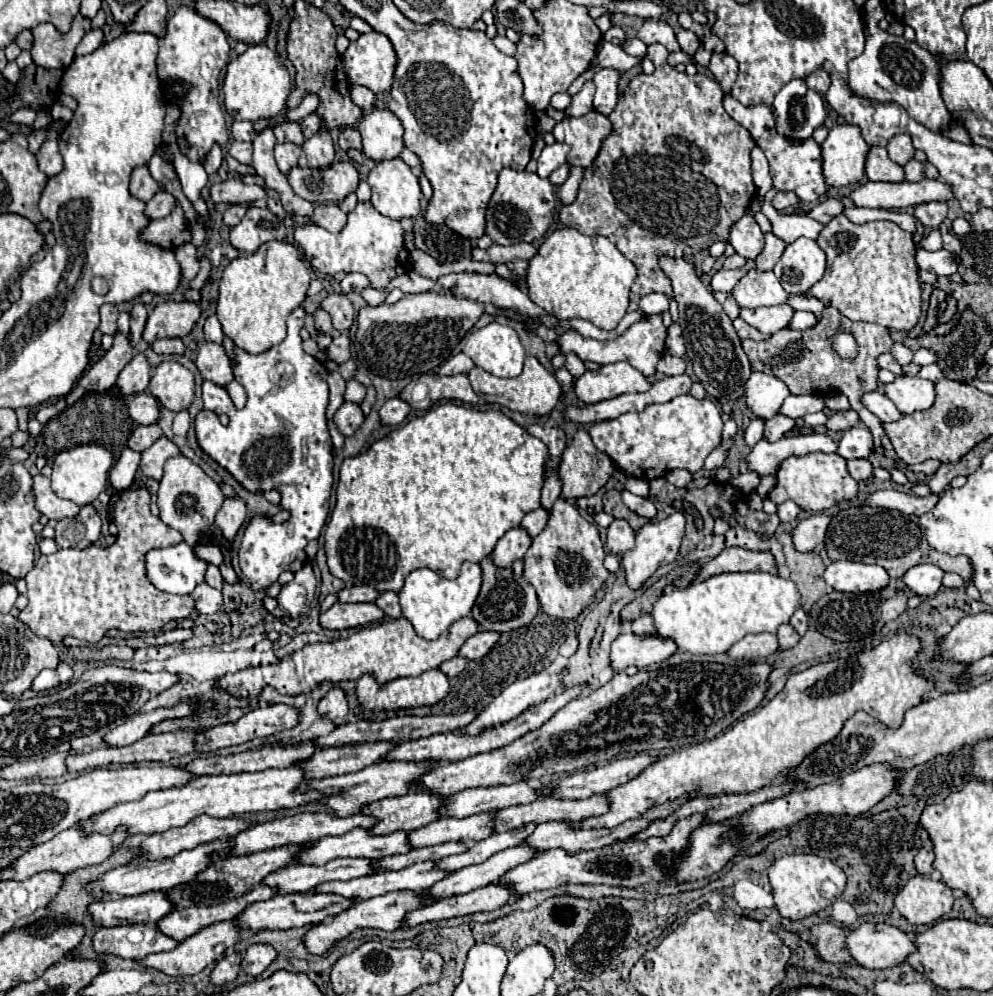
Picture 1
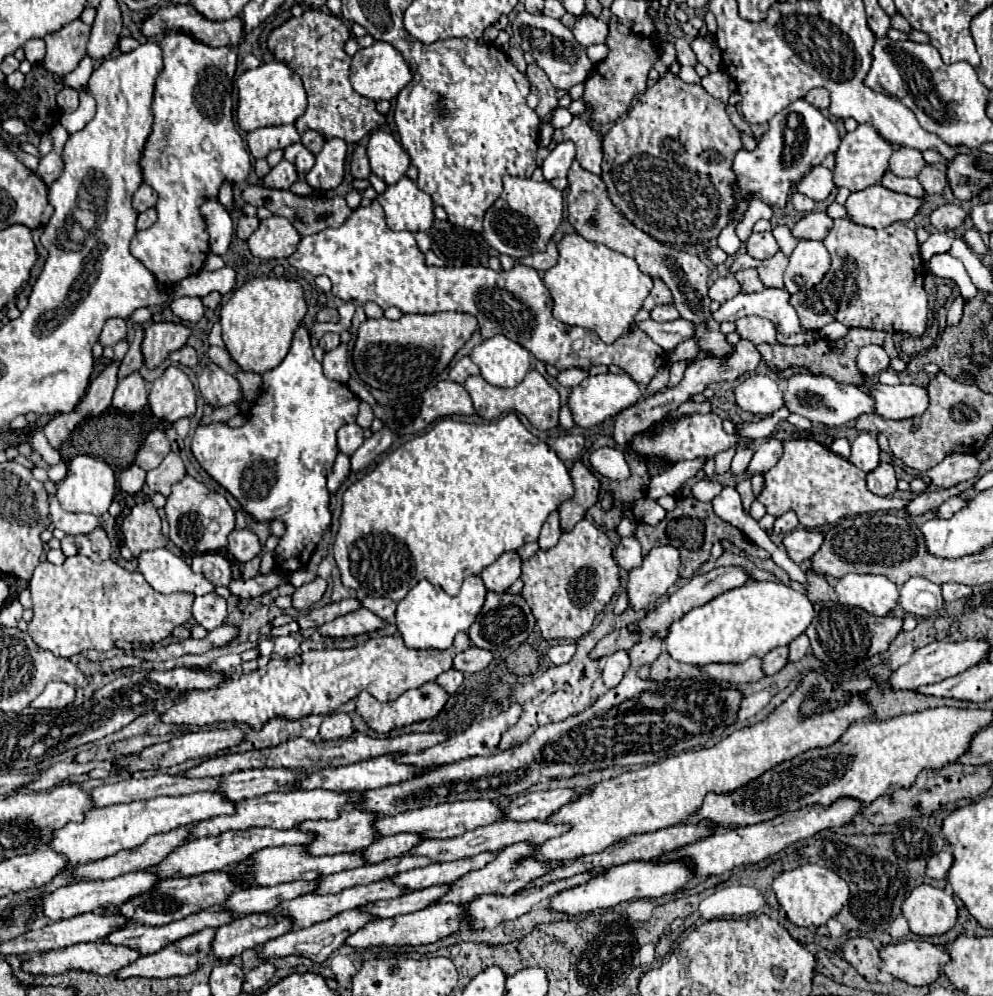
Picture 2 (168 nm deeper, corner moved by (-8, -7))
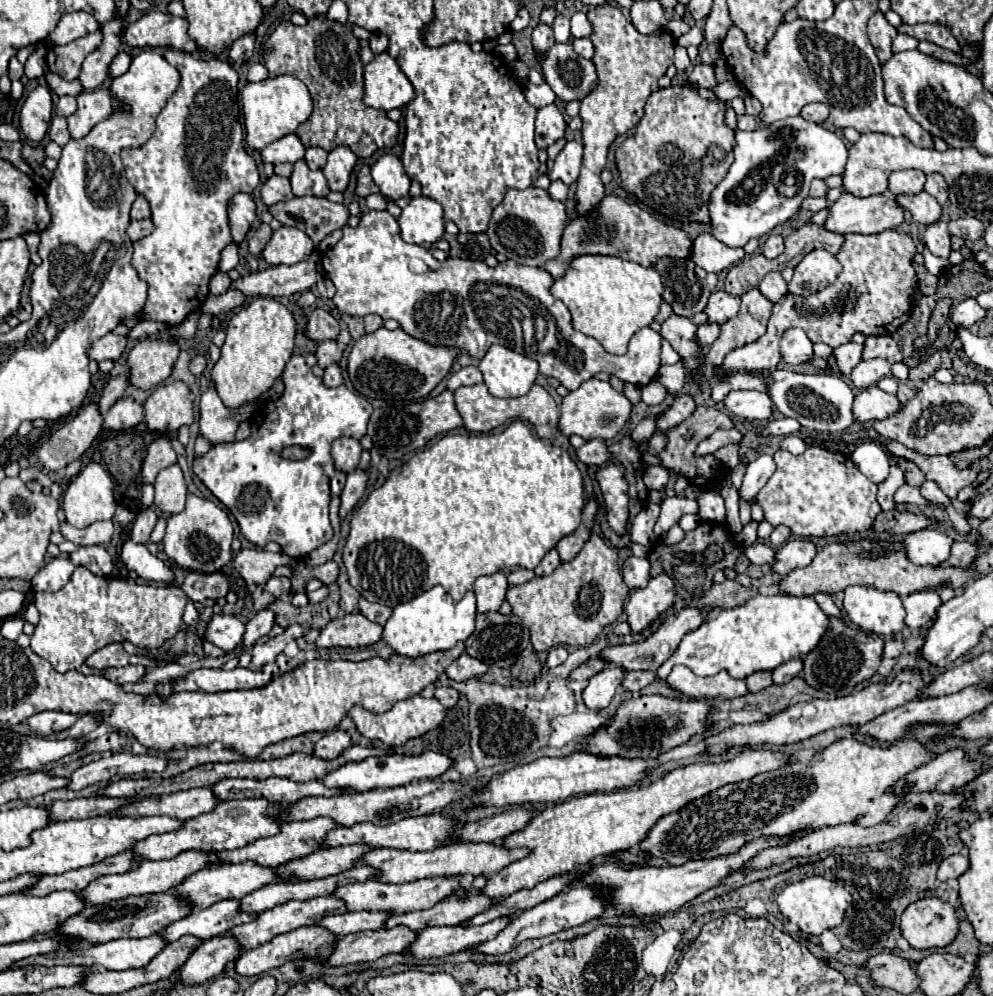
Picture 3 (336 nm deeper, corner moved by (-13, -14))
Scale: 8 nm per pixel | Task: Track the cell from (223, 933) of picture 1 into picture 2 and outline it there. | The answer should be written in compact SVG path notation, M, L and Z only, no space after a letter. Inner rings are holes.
M207 927L199 933L193 933L181 941L167 945L165 949L141 955L131 965L123 967L117 977L183 977L195 973L201 967L201 961L211 955L211 941L215 939L215 929Z

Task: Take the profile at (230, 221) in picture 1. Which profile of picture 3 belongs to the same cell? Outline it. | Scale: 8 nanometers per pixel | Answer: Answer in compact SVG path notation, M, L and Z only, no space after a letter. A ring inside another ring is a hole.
M260 224L260 228L254 232L254 236L252 236L250 242L248 242L250 254L252 254L252 256L260 256L270 238L272 238L272 228L270 228L268 224Z

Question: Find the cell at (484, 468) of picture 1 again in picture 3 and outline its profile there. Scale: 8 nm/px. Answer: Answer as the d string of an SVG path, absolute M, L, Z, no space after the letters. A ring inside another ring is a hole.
M514 420L506 430L496 432L496 434L466 434L466 436L448 434L448 436L442 436L438 442L426 446L424 450L418 450L408 462L394 468L390 472L390 476L386 478L386 482L380 488L372 490L370 496L366 498L366 502L360 506L360 510L354 512L354 516L350 520L350 536L348 536L346 546L344 546L344 566L348 570L350 584L368 602L378 602L378 604L394 608L402 602L412 600L414 596L422 594L424 590L428 590L436 584L444 586L444 590L458 602L458 600L462 600L462 596L468 590L472 590L472 584L478 576L490 576L496 572L510 574L516 568L534 570L540 564L540 560L544 558L544 554L548 550L552 550L560 538L572 534L578 528L584 504L586 504L584 480L582 480L582 472L578 470L576 462L570 458L570 454L564 448L554 446L554 444L544 442L538 436L534 436L532 430L524 422Z

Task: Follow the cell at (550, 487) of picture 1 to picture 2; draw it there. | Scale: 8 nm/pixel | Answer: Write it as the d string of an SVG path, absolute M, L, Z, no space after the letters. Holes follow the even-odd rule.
M553 511L549 515L549 519L543 523L541 535L539 535L539 547L541 549L549 549L557 543L557 539L561 537L561 521L559 521L559 511Z

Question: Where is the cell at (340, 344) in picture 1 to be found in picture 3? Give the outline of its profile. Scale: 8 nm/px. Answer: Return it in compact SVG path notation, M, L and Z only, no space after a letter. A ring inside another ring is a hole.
M332 364L332 366L328 366L328 368L324 370L324 378L322 378L322 382L324 382L324 386L328 386L328 388L336 388L336 386L340 386L340 384L344 382L338 364Z

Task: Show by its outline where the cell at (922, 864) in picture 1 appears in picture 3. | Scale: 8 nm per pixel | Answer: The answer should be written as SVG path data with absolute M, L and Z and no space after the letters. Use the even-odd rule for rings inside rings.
M964 852L962 854L954 854L954 856L948 856L946 860L942 860L942 864L938 868L938 878L942 882L946 882L948 878L960 878L968 868L970 868L968 856Z

